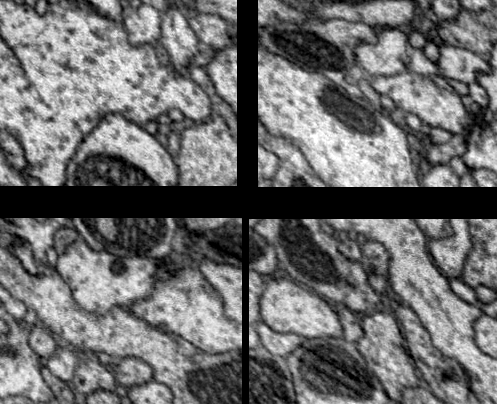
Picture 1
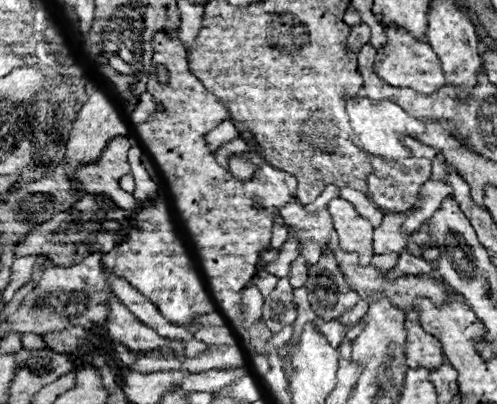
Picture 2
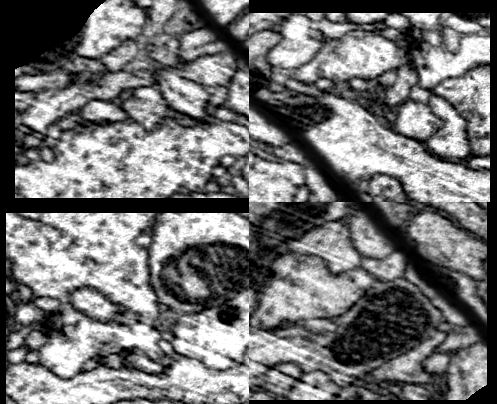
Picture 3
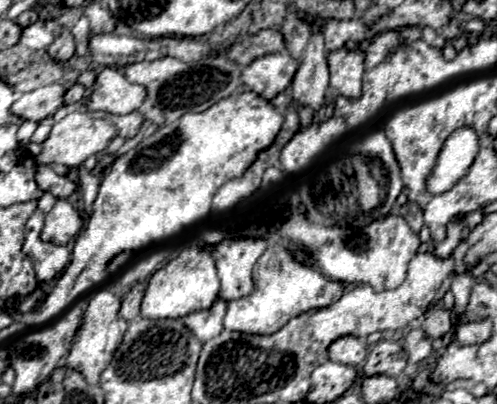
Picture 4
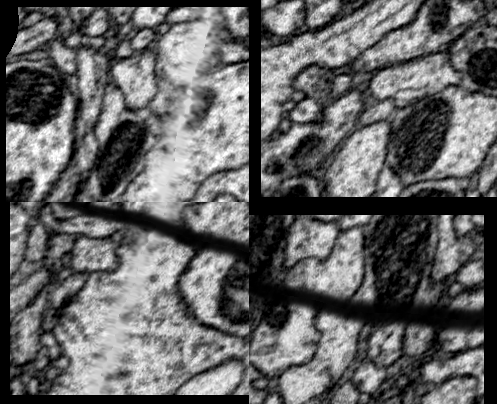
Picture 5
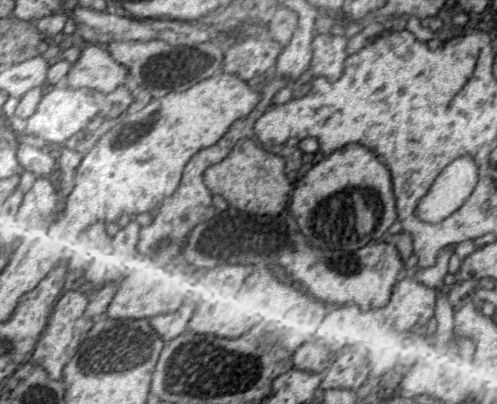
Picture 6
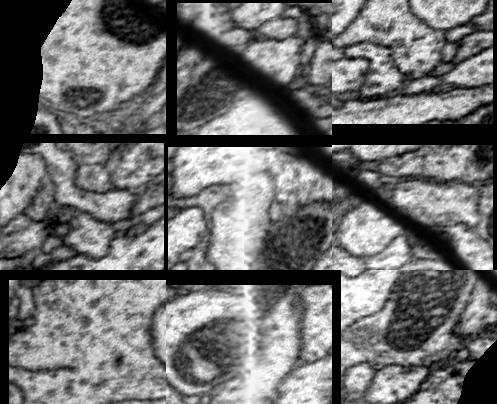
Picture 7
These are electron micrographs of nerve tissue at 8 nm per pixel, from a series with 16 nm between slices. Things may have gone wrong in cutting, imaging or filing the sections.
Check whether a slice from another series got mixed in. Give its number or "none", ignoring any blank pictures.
2

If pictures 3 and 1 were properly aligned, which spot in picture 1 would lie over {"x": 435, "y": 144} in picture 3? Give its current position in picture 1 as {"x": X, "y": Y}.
{"x": 436, "y": 249}

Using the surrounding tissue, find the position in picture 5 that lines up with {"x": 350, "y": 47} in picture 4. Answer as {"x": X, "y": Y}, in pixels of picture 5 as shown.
{"x": 70, "y": 258}

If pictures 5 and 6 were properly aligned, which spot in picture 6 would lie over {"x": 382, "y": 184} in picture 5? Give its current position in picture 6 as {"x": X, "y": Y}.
{"x": 167, "y": 319}

